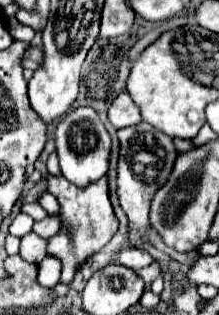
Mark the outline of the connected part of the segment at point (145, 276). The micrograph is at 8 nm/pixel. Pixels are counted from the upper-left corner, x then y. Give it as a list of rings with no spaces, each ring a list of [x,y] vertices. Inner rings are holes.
[[[152,262],[150,266],[146,266],[146,268],[138,268],[138,270],[134,270],[148,286],[154,282],[154,278],[156,276],[160,276],[162,272],[160,272],[160,264],[156,264],[156,262]]]

